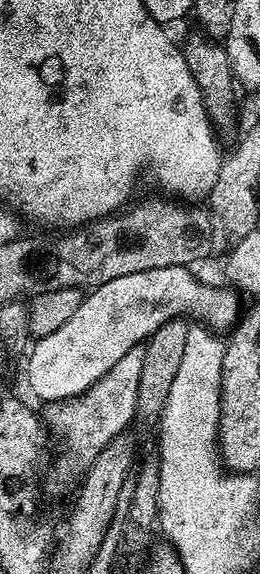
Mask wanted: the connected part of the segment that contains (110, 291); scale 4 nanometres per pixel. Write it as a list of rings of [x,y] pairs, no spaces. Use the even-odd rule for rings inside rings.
[[[186,265],[157,267],[133,275],[121,275],[121,279],[109,279],[109,283],[94,286],[65,324],[57,327],[53,335],[40,337],[30,346],[25,362],[27,361],[27,377],[32,381],[32,391],[43,400],[43,403],[70,401],[79,397],[86,389],[93,387],[93,383],[97,383],[101,375],[111,370],[117,359],[125,355],[125,351],[129,351],[134,345],[143,345],[162,324],[169,323],[175,318],[194,319],[212,331],[230,330],[241,316],[240,294],[231,287],[214,289],[213,286],[198,281],[191,272]]]

